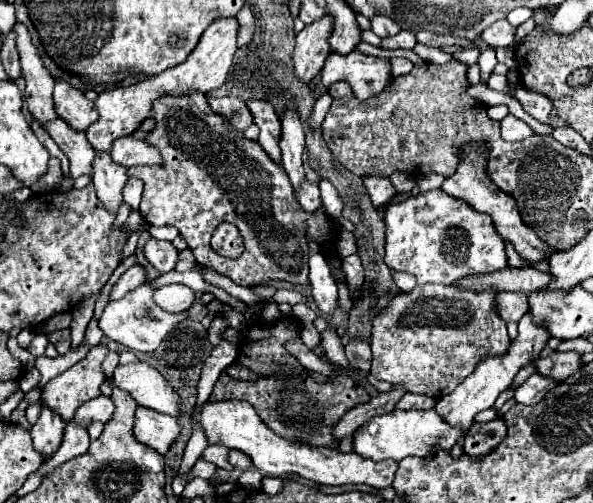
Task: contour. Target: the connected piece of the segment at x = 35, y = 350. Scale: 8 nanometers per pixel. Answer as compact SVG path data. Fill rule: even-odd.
M38 333L34 339L32 339L32 343L30 343L30 347L28 347L28 351L34 355L34 357L40 357L40 355L44 355L44 349L46 349L46 345L48 345L50 341L48 341L48 337L46 335L42 335L42 333Z

